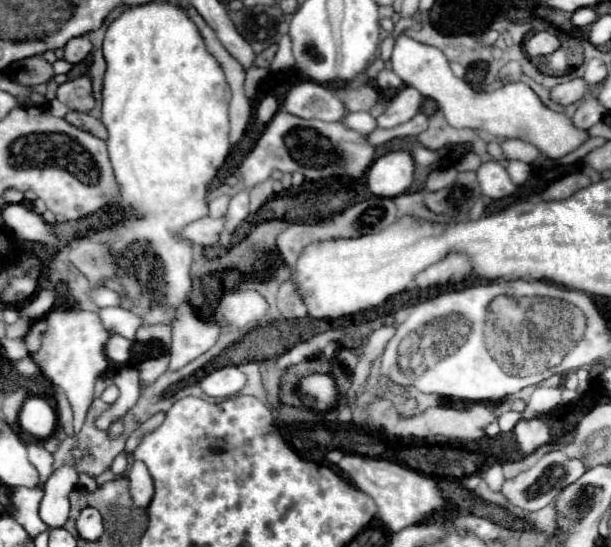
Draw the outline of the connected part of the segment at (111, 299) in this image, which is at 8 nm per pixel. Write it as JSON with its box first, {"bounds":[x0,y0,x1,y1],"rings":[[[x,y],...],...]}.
{"bounds":[92,288,122,308],"rings":[[[94,288],[92,290],[92,300],[100,306],[100,308],[106,308],[106,306],[120,306],[122,304],[122,296],[110,288]]]}

